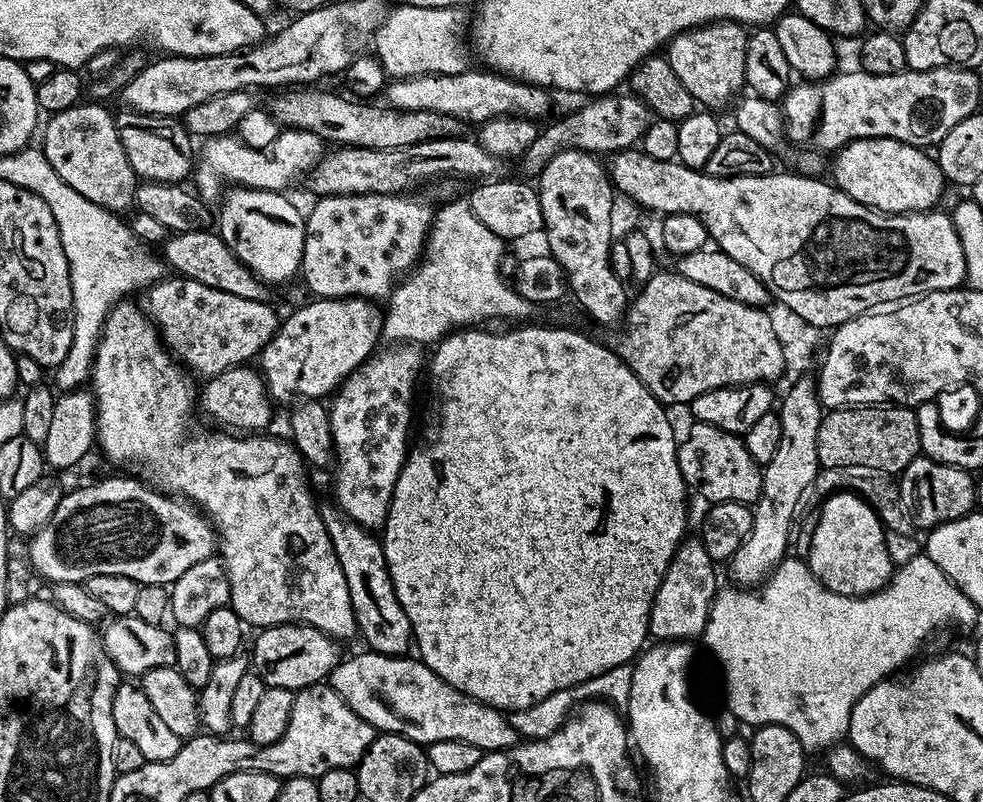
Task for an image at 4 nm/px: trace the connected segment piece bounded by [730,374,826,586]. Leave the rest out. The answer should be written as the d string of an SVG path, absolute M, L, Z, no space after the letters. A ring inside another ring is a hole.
M805 374L794 382L778 404L778 415L782 422L782 439L774 458L763 465L762 494L752 508L750 534L730 561L732 576L737 585L759 586L764 579L785 559L790 552L790 541L794 535L794 505L805 487L821 470L818 458L818 426L824 421L825 407L816 392L816 382Z

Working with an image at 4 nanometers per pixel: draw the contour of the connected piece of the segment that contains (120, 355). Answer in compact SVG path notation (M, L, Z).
M128 298L120 300L119 303L112 307L112 309L110 310L110 314L107 318L105 318L104 329L102 330L102 334L100 335L100 341L98 342L98 350L96 351L96 357L94 358L94 366L92 367L90 391L92 394L92 399L96 402L96 444L98 445L98 448L101 448L101 450L104 451L105 454L108 455L114 463L129 464L129 466L133 468L133 470L131 469L131 471L135 473L137 477L142 478L144 483L147 484L148 487L154 488L156 489L156 491L163 492L169 496L183 498L185 501L191 502L193 505L195 505L195 507L199 508L200 511L208 517L209 522L211 522L213 528L216 529L216 535L218 537L219 559L222 561L224 569L226 570L226 574L230 578L230 607L232 607L236 611L236 613L238 614L238 618L245 625L251 626L251 624L253 624L253 629L259 630L261 628L272 628L275 624L309 624L310 626L314 626L317 630L319 630L319 632L324 632L328 636L331 636L332 639L337 642L345 642L344 640L350 639L352 635L355 637L357 635L358 629L356 626L356 619L354 618L354 610L352 609L352 603L350 602L350 590L346 586L346 574L342 574L342 566L338 566L338 554L334 554L334 546L330 542L330 534L326 534L326 526L324 525L324 523L322 522L322 518L320 517L321 505L319 503L316 504L315 498L312 497L312 488L310 485L308 485L307 474L304 473L304 468L306 469L306 461L304 457L301 456L300 452L297 450L296 445L289 442L287 439L284 439L285 441L275 440L275 438L272 436L264 436L268 434L248 434L241 438L239 435L229 434L227 431L224 430L216 430L220 432L196 432L188 440L188 431L190 431L192 428L192 411L197 411L198 408L197 385L192 385L193 377L189 375L184 365L181 364L180 361L177 360L176 357L168 351L164 341L160 338L159 328L157 328L156 325L152 323L152 319L148 317L147 312L144 311L143 307L141 307L139 303L131 304L130 301L131 299Z

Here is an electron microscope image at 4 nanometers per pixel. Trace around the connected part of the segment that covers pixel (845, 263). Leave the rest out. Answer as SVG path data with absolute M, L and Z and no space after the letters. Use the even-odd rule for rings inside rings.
M635 147L625 148L623 152L611 153L607 161L606 171L612 181L613 189L624 196L629 196L636 204L641 204L644 208L649 208L652 212L659 214L690 214L702 222L708 231L708 239L719 251L730 254L734 262L746 266L750 274L754 274L768 288L771 299L780 301L794 310L799 317L804 318L806 322L814 325L819 330L835 330L846 321L854 319L855 316L861 316L864 312L883 309L885 306L895 305L897 302L903 302L909 298L925 296L928 292L937 292L938 290L950 290L951 288L961 287L965 283L966 276L966 254L964 253L962 242L952 225L951 215L947 211L929 210L927 212L878 212L874 208L867 208L865 204L854 202L841 188L836 187L835 183L829 182L824 178L815 176L802 176L795 171L779 172L773 170L767 176L727 176L718 178L699 168L687 168L676 160L659 160L650 158L642 150Z

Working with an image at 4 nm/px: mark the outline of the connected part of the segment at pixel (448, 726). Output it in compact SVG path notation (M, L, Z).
M363 650L357 656L345 655L336 669L332 671L330 683L332 688L370 726L375 728L377 733L383 734L393 732L399 736L410 738L421 746L427 746L434 742L444 742L450 740L461 740L470 742L470 746L478 746L481 754L486 752L501 752L503 748L513 748L518 742L518 735L514 727L510 726L507 715L500 709L484 704L480 700L475 700L470 694L450 686L430 666L426 666L424 661L419 658L413 658L411 655L387 656L381 652Z

